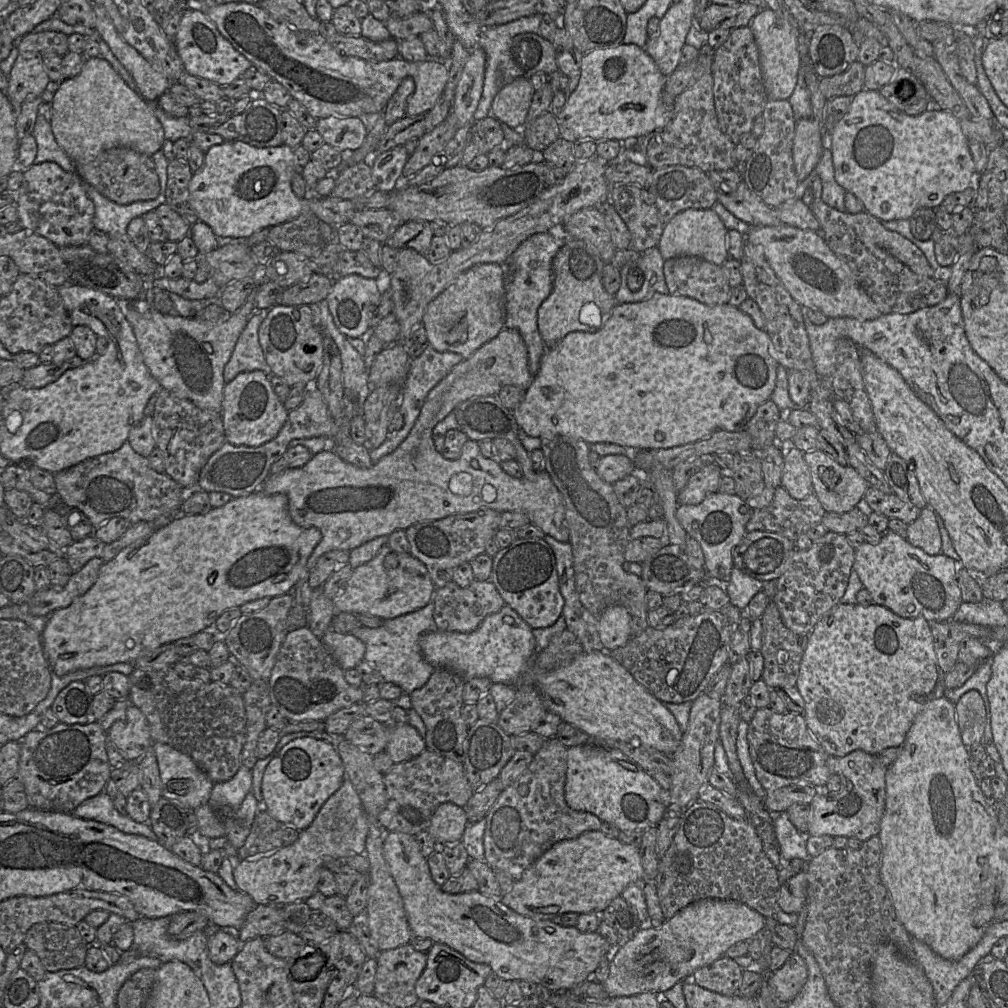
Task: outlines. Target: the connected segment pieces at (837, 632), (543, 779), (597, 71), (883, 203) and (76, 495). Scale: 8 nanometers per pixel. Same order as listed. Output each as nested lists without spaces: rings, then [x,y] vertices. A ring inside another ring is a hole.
[[[838,603],[813,627],[809,634],[808,642],[800,663],[799,675],[795,687],[804,700],[803,716],[810,733],[814,739],[831,756],[842,757],[855,750],[863,750],[871,755],[877,755],[889,747],[901,747],[915,717],[928,701],[944,694],[944,673],[940,668],[934,650],[933,636],[929,621],[923,616],[917,618],[903,618],[890,609],[875,603],[870,604],[847,604]]]
[[[556,737],[545,739],[525,771],[503,789],[488,811],[483,837],[485,861],[514,881],[555,843],[573,839],[586,831],[600,830],[602,821],[594,814],[572,810],[564,797],[567,747]]]
[[[620,44],[585,53],[578,85],[567,97],[560,114],[555,116],[560,136],[572,143],[592,141],[597,144],[645,137],[662,129],[673,113],[673,107],[663,101],[666,77],[645,50],[635,44]]]
[[[862,89],[853,96],[848,112],[831,133],[834,177],[846,192],[854,194],[862,202],[864,211],[879,221],[910,220],[918,209],[935,210],[946,196],[963,192],[974,184],[980,174],[975,171],[969,139],[993,148],[1001,145],[1006,137],[1006,130],[987,120],[959,120],[952,113],[935,106],[920,115],[908,116],[898,111],[879,91]]]
[[[126,440],[121,448],[88,458],[68,467],[56,475],[55,489],[63,505],[82,511],[93,526],[98,528],[114,517],[122,517],[131,524],[153,521],[164,514],[181,513],[181,504],[187,491],[166,473],[158,473],[150,467],[148,457],[138,454]]]

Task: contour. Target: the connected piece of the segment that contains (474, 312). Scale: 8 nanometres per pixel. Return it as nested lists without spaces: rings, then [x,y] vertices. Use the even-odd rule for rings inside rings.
[[[496,263],[478,264],[461,273],[428,305],[422,324],[428,344],[438,352],[454,352],[464,359],[496,337],[504,328],[506,269]]]

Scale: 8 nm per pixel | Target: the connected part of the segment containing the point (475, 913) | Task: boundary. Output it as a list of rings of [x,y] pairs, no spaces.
[[[385,832],[384,834],[384,857],[388,865],[388,869],[398,887],[400,895],[403,900],[404,909],[406,912],[407,920],[409,927],[413,936],[428,938],[433,943],[441,943],[445,944],[452,949],[456,950],[460,954],[462,954],[468,960],[475,963],[485,963],[489,965],[492,969],[492,972],[497,974],[499,977],[504,979],[505,981],[529,981],[534,982],[539,986],[543,986],[543,988],[548,989],[553,992],[570,992],[576,985],[582,983],[583,981],[589,979],[593,972],[598,967],[600,961],[605,956],[611,956],[614,951],[614,947],[611,946],[608,941],[603,938],[598,932],[591,933],[583,933],[579,931],[576,926],[575,927],[564,927],[554,923],[551,920],[533,920],[527,916],[518,914],[513,911],[506,905],[504,905],[500,899],[491,898],[482,895],[479,891],[470,891],[459,894],[449,894],[442,890],[441,886],[439,886],[432,878],[430,868],[427,862],[427,858],[425,858],[420,850],[419,844],[417,843],[414,836],[402,833],[402,832]]]

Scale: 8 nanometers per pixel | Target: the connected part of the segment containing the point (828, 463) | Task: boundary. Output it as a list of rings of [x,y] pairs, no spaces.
[[[821,450],[805,452],[803,458],[810,470],[813,493],[826,512],[847,513],[851,511],[864,497],[870,486],[853,467],[838,464]]]

